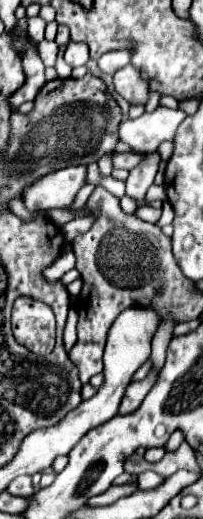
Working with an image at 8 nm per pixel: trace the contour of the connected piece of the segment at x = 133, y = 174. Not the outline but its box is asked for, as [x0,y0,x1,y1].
[125,151,161,205]

